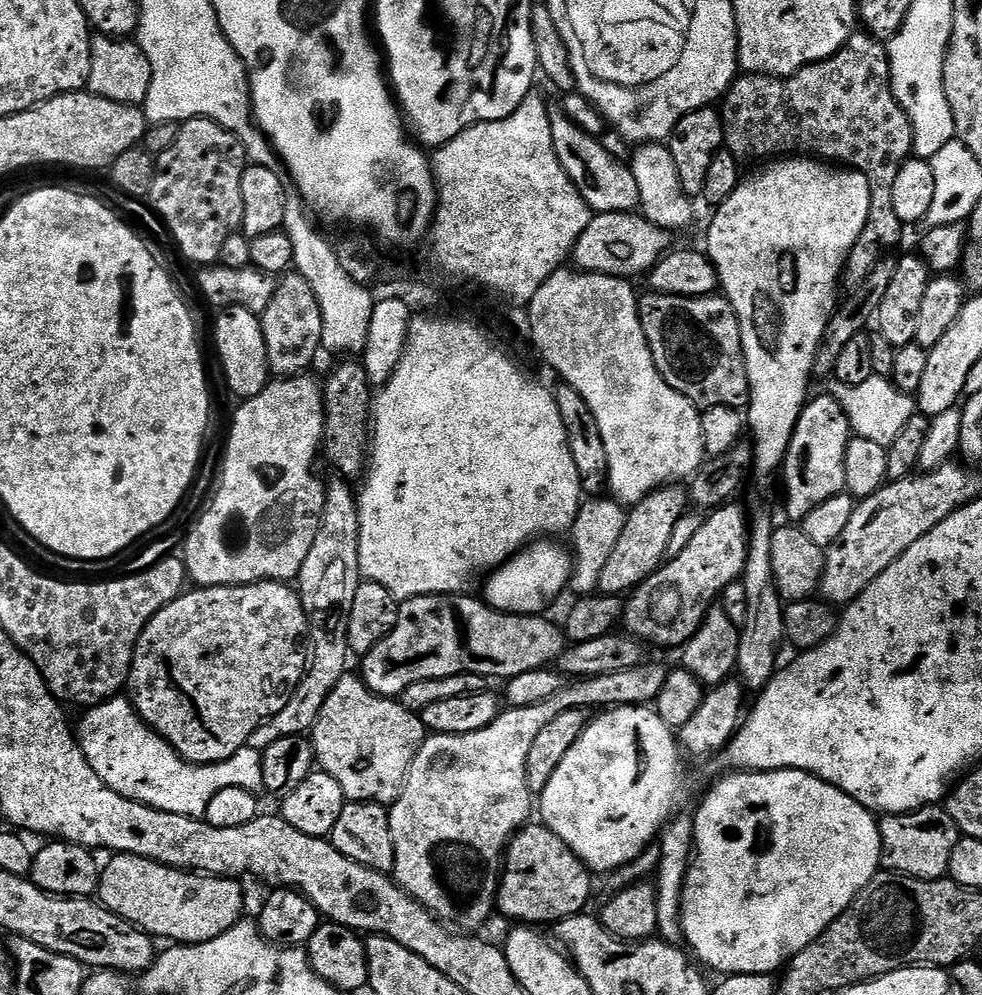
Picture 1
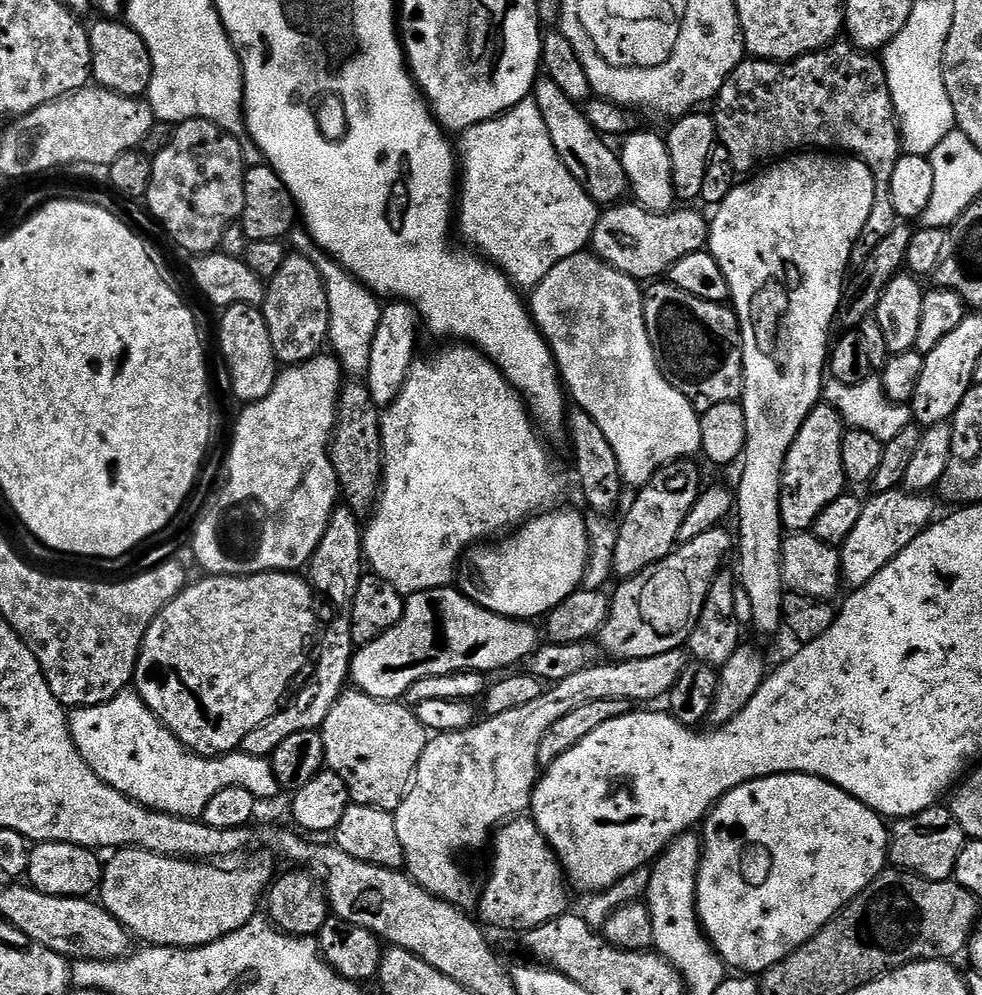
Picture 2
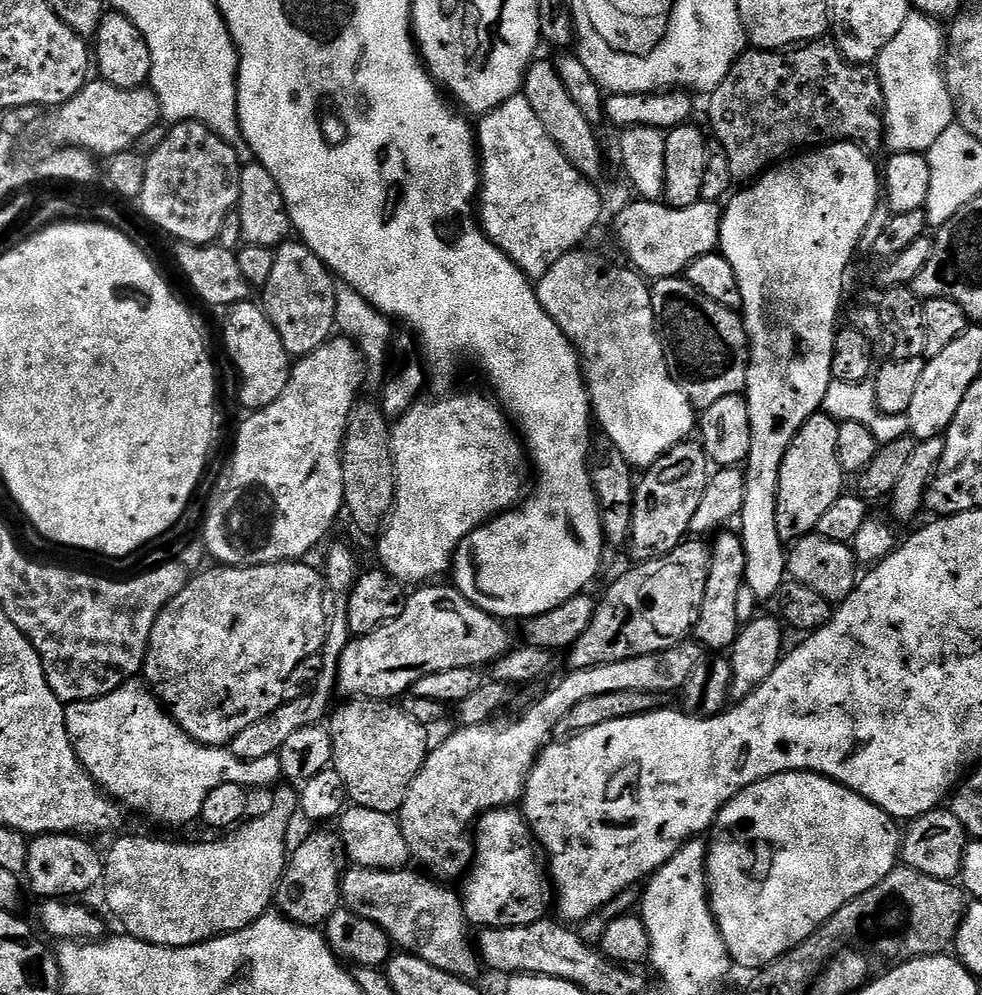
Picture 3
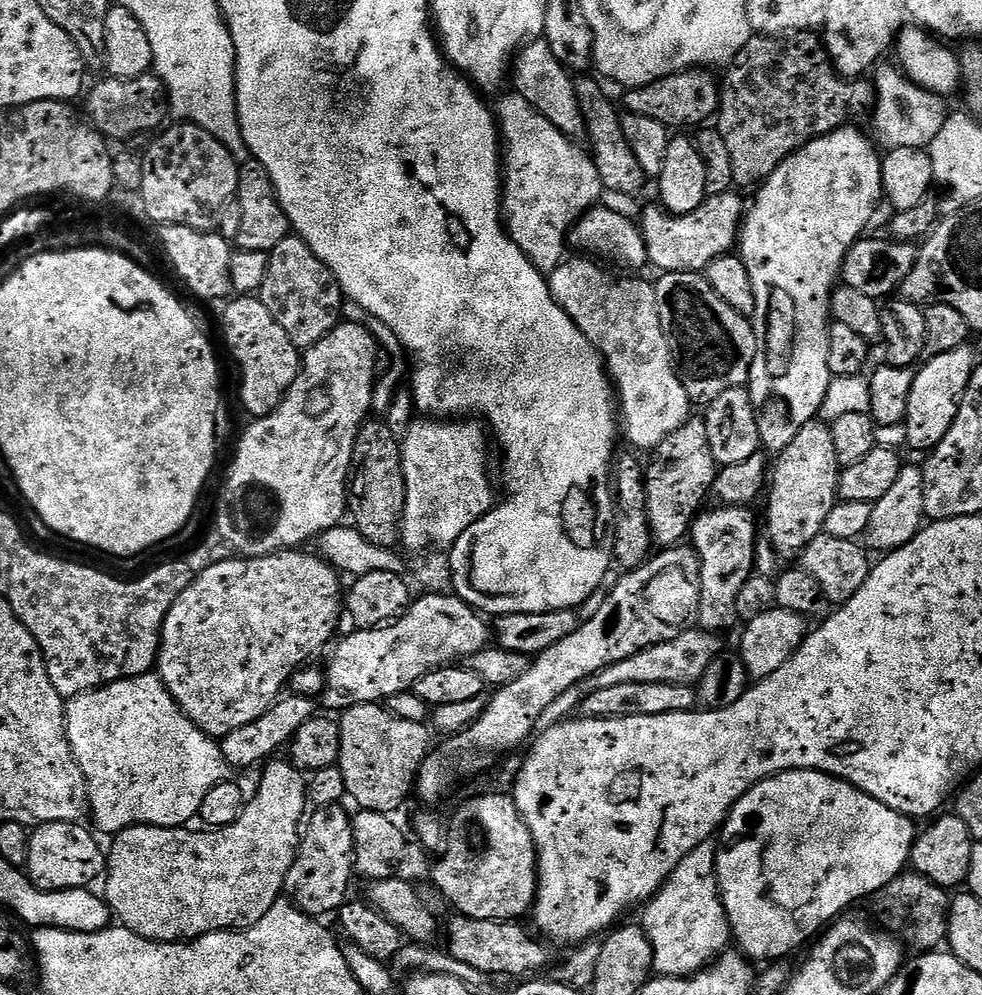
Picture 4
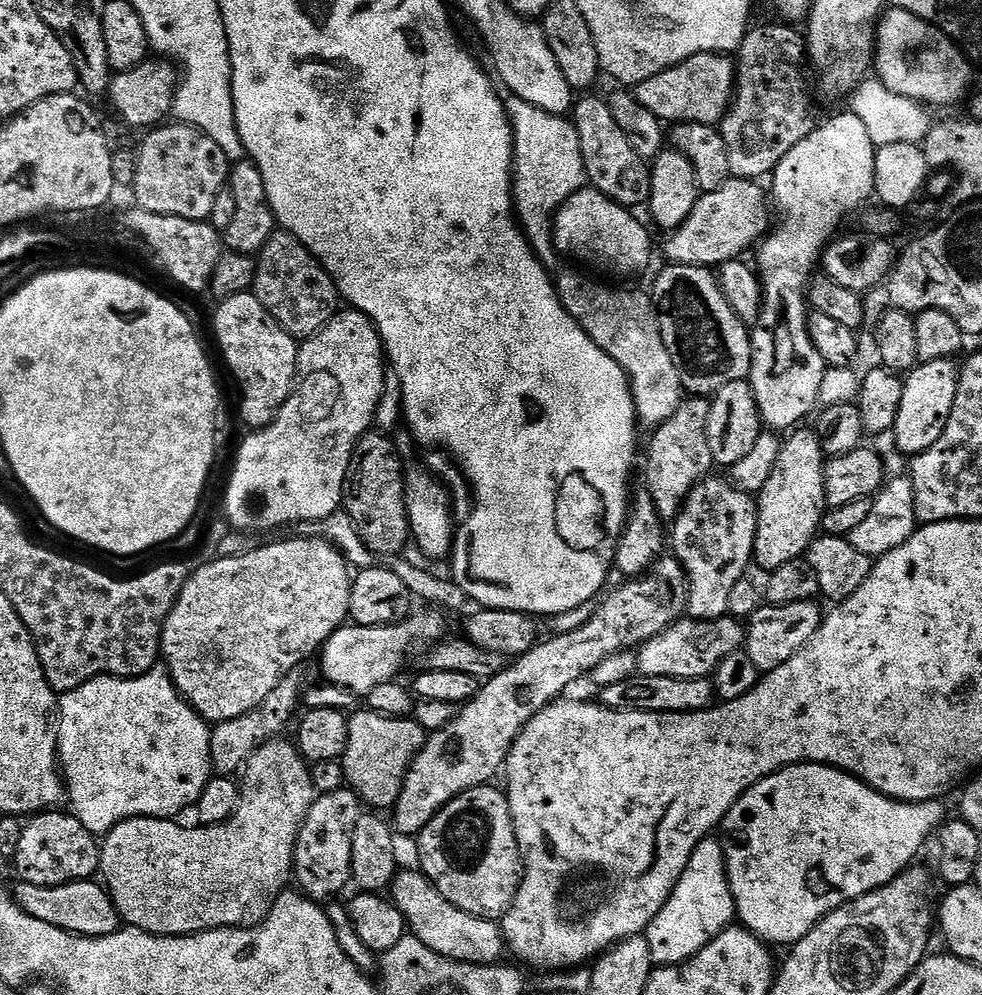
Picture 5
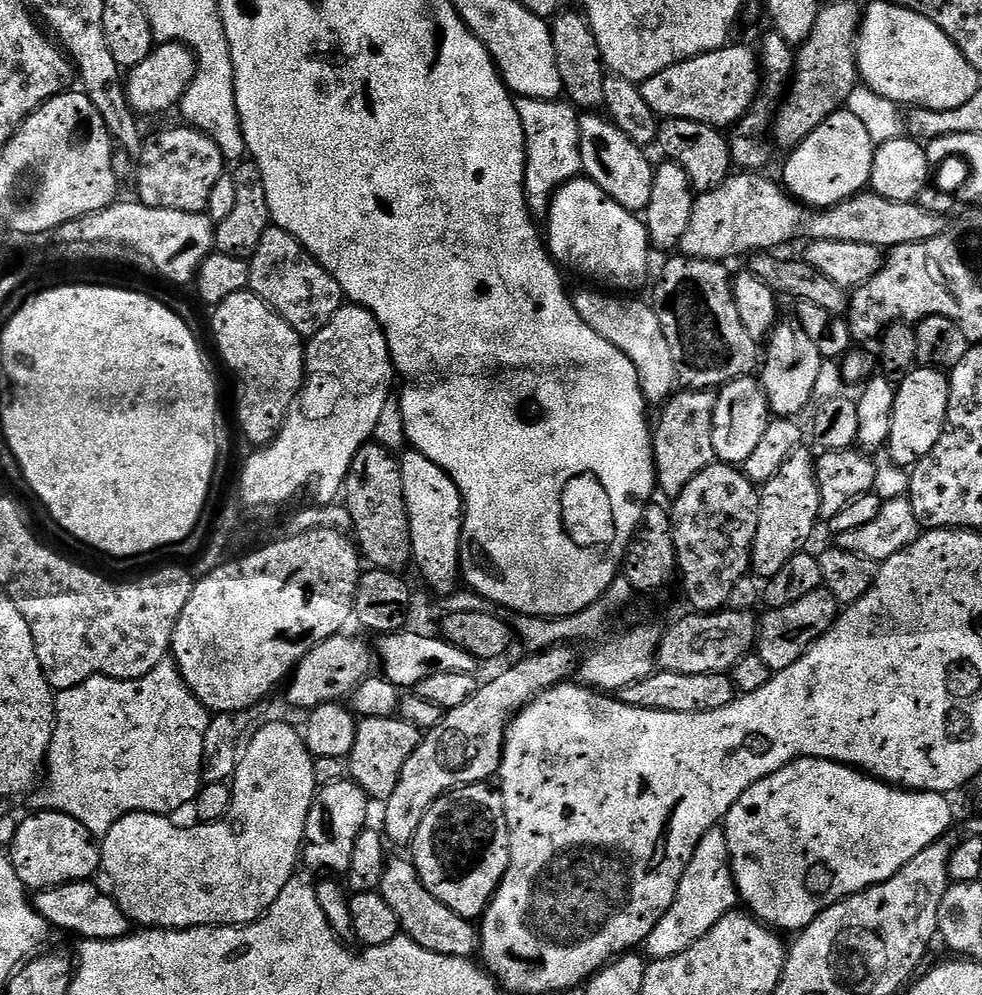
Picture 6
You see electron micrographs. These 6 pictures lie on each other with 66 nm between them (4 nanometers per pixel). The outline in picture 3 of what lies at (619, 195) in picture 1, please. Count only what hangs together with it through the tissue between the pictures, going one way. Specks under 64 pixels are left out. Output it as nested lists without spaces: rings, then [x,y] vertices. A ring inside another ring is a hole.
[[[534,62],[524,73],[524,87],[522,94],[526,102],[530,102],[530,107],[534,109],[534,114],[538,114],[538,119],[542,121],[542,126],[546,126],[546,134],[554,138],[556,145],[570,158],[572,165],[583,174],[583,176],[593,182],[599,181],[599,176],[604,172],[604,156],[600,153],[600,140],[596,137],[597,129],[578,110],[578,105],[570,99],[570,93],[566,91],[566,86],[562,86],[562,78],[558,78],[555,63],[540,64]]]

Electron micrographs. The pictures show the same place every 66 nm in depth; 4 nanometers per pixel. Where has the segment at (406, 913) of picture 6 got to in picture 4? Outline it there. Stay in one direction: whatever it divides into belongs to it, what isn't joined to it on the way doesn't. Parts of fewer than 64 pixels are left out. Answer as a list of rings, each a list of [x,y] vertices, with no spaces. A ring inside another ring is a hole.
[[[459,914],[453,915],[453,917],[453,920],[449,924],[447,921],[446,924],[446,932],[448,928],[446,951],[448,955],[453,956],[466,966],[478,970],[486,978],[492,978],[492,976],[520,976],[516,978],[524,978],[529,974],[543,973],[540,971],[544,967],[546,967],[545,969],[549,967],[549,945],[543,939],[533,935],[531,931],[528,933],[523,928],[523,923],[503,920],[475,920]]]

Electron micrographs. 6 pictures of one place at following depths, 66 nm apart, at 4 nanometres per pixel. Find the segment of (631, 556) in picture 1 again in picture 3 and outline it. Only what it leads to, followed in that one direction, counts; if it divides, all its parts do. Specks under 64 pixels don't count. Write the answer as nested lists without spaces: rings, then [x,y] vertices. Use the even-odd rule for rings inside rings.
[[[692,443],[674,446],[662,458],[658,458],[658,462],[643,469],[636,485],[632,533],[628,539],[633,561],[643,562],[669,556],[691,533],[691,523],[702,503],[702,494],[706,491],[710,475],[710,461],[704,453],[703,443]]]

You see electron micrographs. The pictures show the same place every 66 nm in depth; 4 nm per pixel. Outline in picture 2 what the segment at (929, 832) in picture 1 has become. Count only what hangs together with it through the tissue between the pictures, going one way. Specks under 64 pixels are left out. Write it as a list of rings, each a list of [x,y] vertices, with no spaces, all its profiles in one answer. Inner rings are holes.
[[[933,806],[913,816],[899,817],[891,825],[888,859],[897,869],[925,876],[927,880],[951,880],[955,877],[958,854],[962,854],[966,837],[951,807],[940,807]]]

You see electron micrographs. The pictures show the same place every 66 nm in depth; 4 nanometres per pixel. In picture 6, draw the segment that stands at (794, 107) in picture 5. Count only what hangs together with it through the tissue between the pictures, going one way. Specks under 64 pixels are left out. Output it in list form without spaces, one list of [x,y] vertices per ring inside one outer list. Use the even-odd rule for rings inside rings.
[[[775,30],[769,31],[769,36],[758,44],[758,59],[762,65],[762,87],[757,95],[755,104],[735,125],[730,136],[732,163],[740,170],[760,170],[768,160],[768,140],[770,144],[770,129],[774,124],[774,109],[789,83],[794,71],[794,48],[786,42]]]

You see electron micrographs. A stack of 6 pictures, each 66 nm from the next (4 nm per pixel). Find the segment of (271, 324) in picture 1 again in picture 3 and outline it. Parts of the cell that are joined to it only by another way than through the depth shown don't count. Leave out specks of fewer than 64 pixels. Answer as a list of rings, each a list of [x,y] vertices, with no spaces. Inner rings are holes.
[[[289,238],[275,249],[274,271],[262,290],[262,307],[282,338],[289,357],[309,356],[333,339],[336,327],[338,281],[324,260],[299,238]]]

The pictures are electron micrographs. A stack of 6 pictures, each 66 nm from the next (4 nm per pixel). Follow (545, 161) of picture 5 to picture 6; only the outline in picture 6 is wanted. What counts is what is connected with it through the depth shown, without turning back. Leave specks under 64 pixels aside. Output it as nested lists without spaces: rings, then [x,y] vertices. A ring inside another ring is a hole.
[[[525,96],[516,100],[516,109],[522,118],[524,131],[528,206],[537,217],[544,218],[548,214],[548,205],[552,203],[552,195],[567,180],[575,180],[581,175],[582,154],[578,138],[580,116],[571,103]]]

